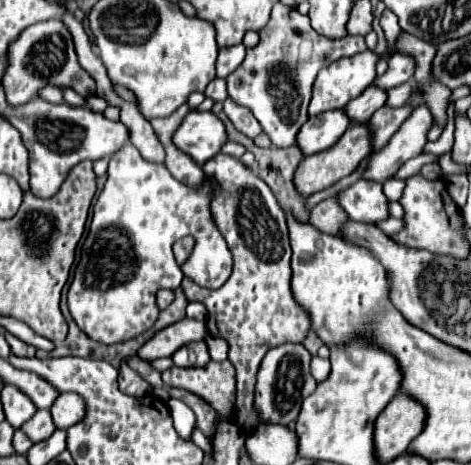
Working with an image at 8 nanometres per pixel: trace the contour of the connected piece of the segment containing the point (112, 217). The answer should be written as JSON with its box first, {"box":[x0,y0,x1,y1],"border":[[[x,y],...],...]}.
{"box":[68,142,232,346],"border":[[[130,142],[122,146],[116,154],[112,154],[108,164],[108,180],[104,184],[98,202],[94,204],[94,218],[90,224],[90,234],[82,244],[82,256],[74,270],[74,280],[68,290],[68,310],[78,324],[78,328],[92,338],[94,342],[102,342],[106,346],[132,340],[146,332],[158,318],[156,292],[160,288],[176,290],[182,282],[182,270],[174,260],[172,244],[184,236],[194,238],[210,238],[210,244],[224,244],[224,264],[232,266],[232,254],[224,242],[224,238],[214,230],[210,222],[210,182],[204,180],[200,190],[184,186],[174,180],[166,166],[158,166],[146,162]]]}

